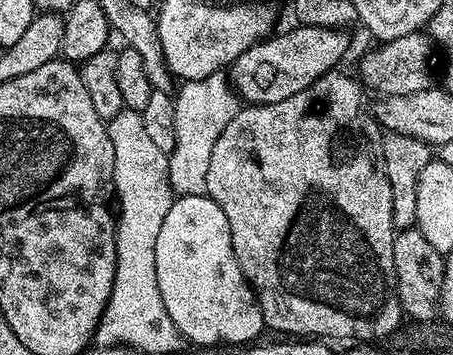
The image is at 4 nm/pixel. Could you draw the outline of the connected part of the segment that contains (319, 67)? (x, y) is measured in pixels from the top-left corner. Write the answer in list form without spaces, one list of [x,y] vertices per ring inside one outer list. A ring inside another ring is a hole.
[[[300,24],[294,27],[253,45],[247,52],[243,52],[242,56],[237,57],[229,68],[232,88],[244,103],[279,103],[280,100],[309,87],[319,76],[341,64],[339,62],[349,48],[346,31],[311,28]]]

